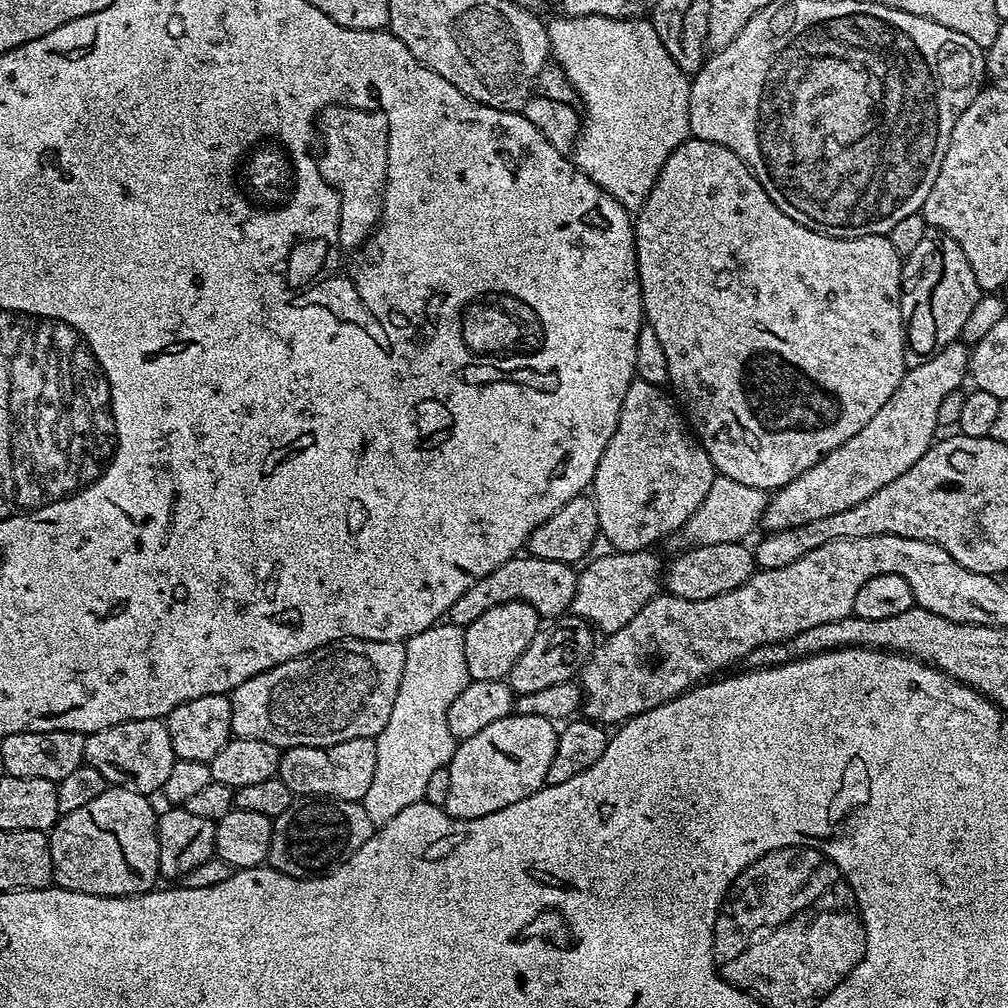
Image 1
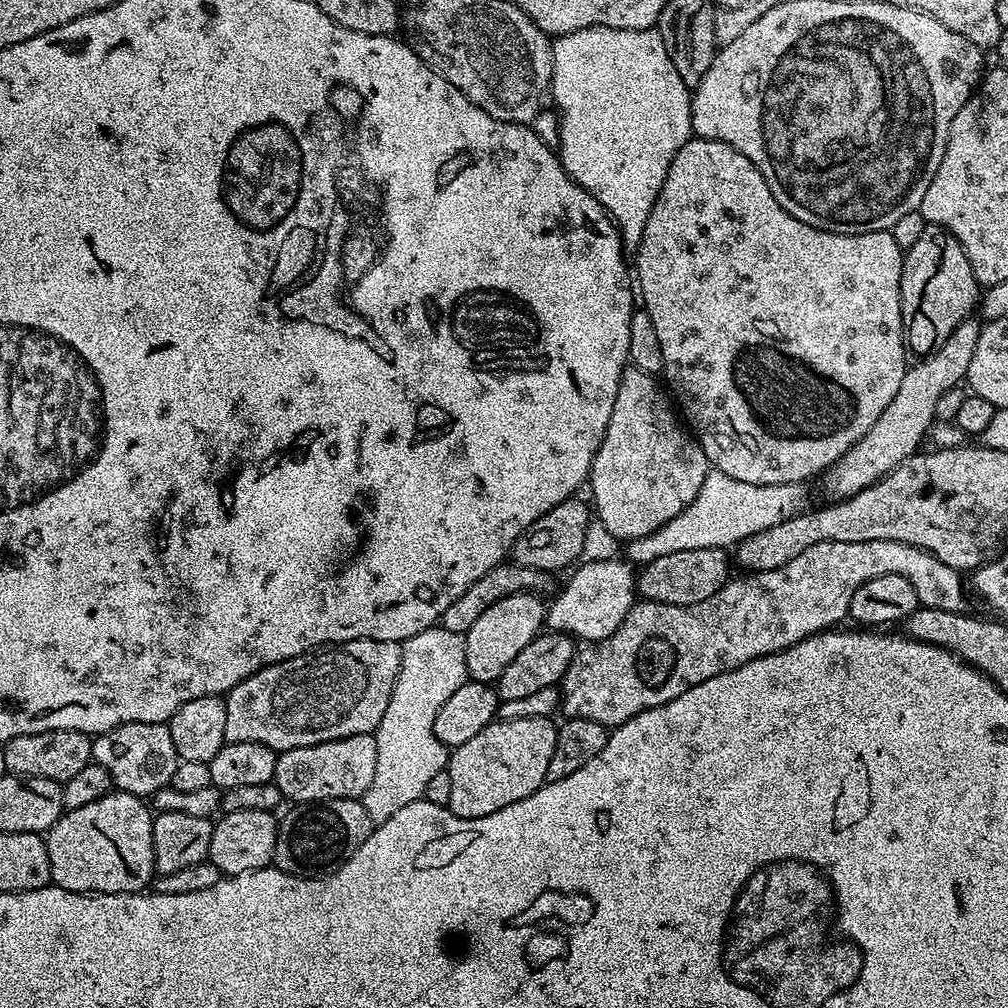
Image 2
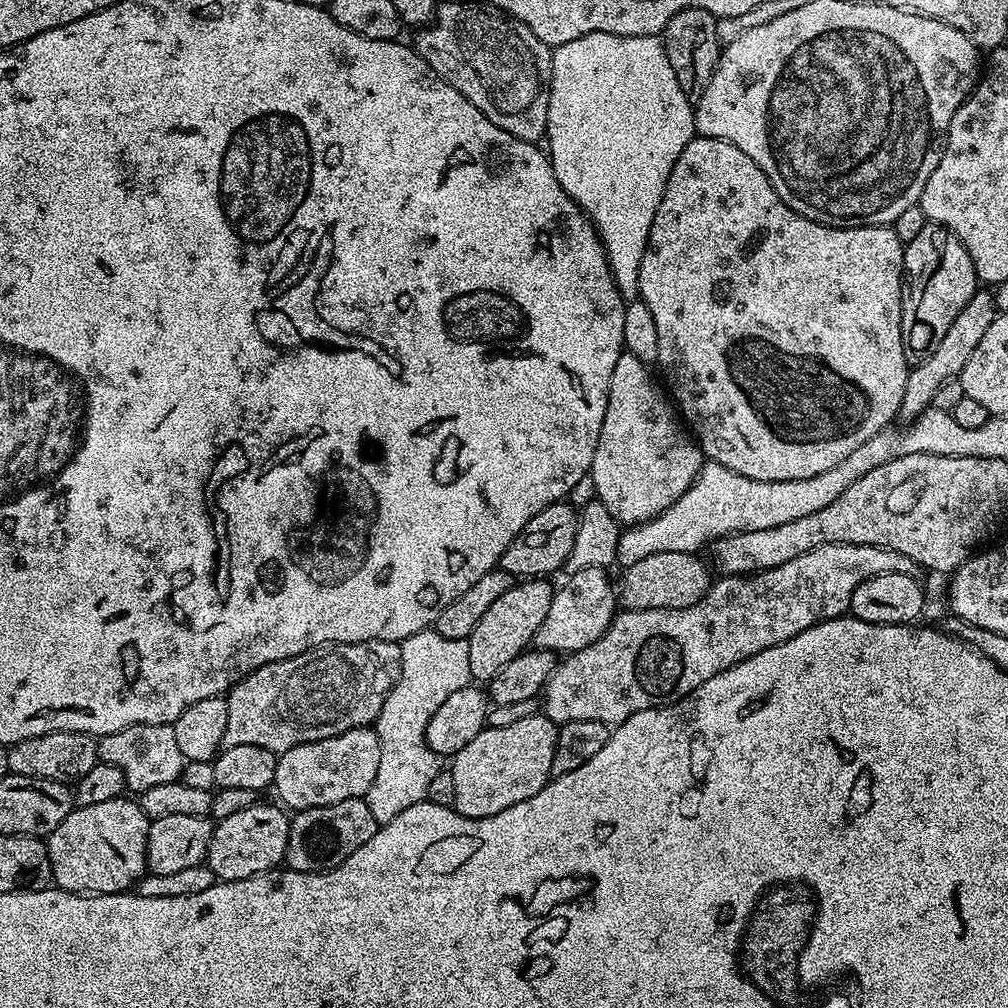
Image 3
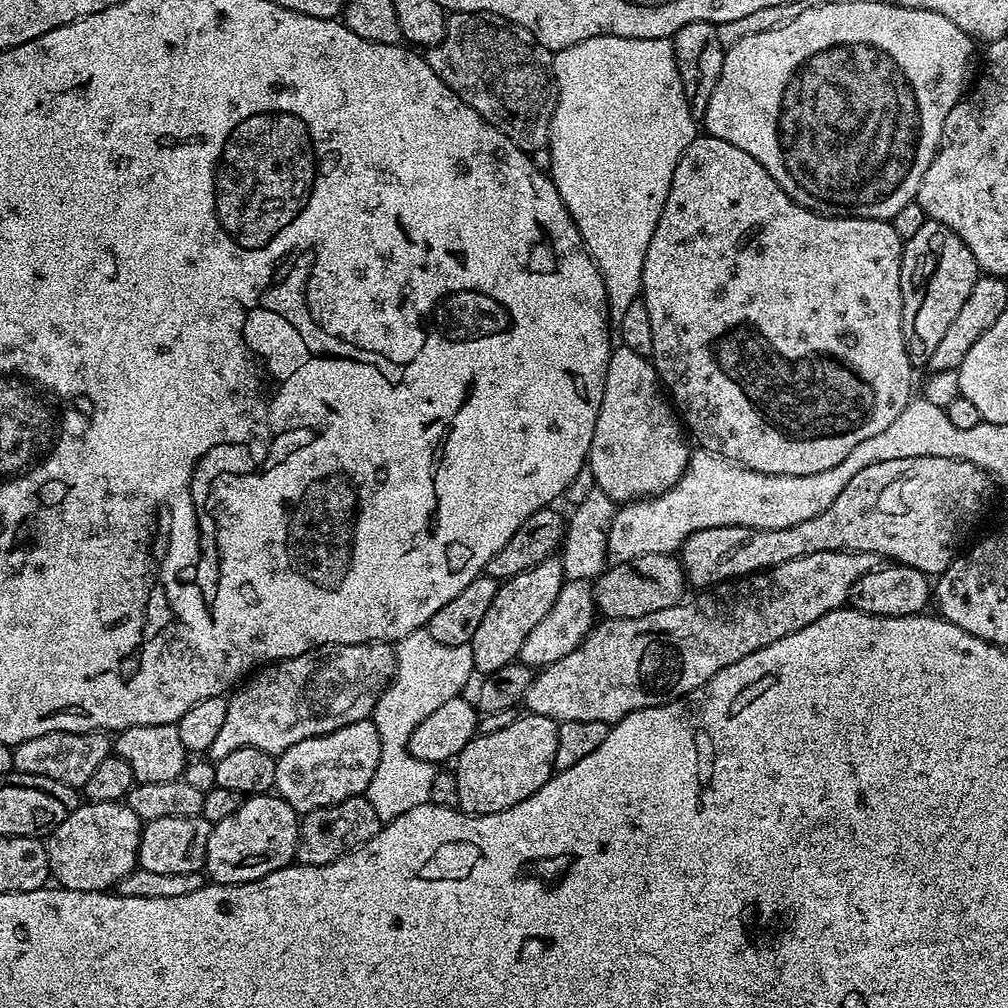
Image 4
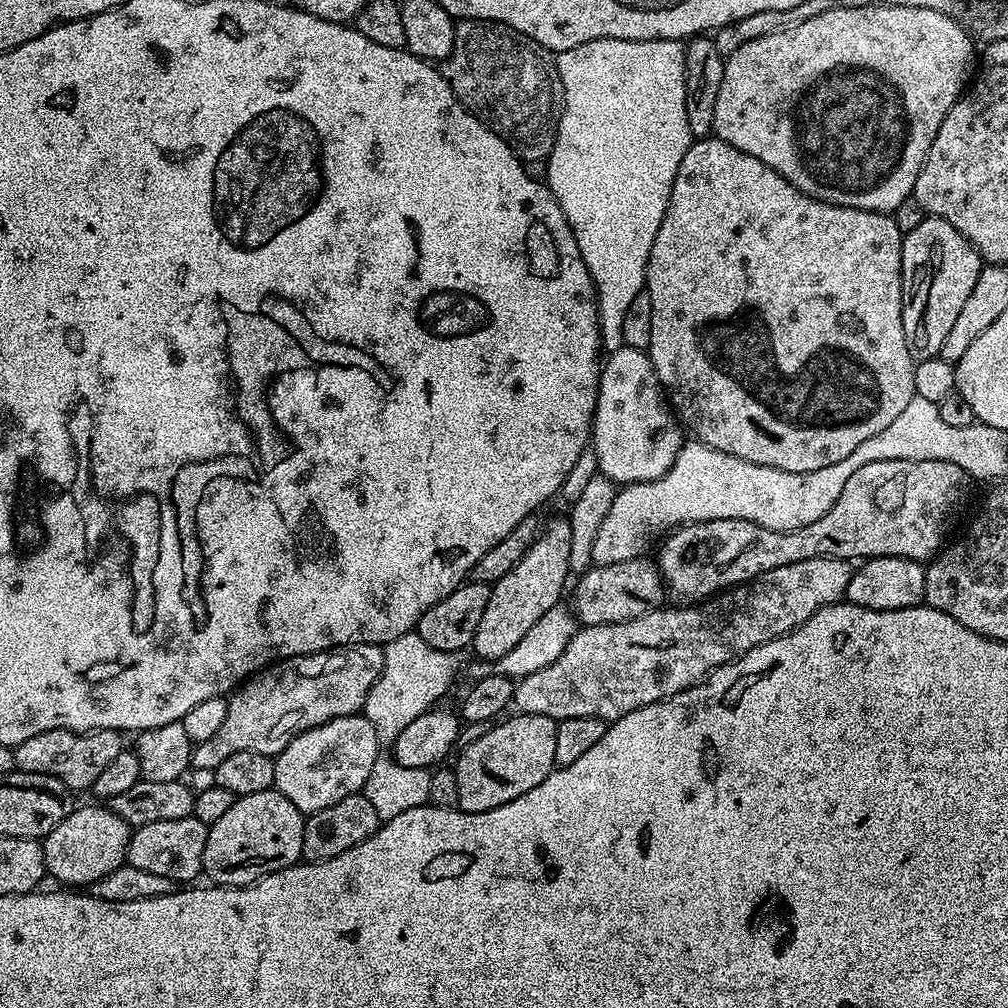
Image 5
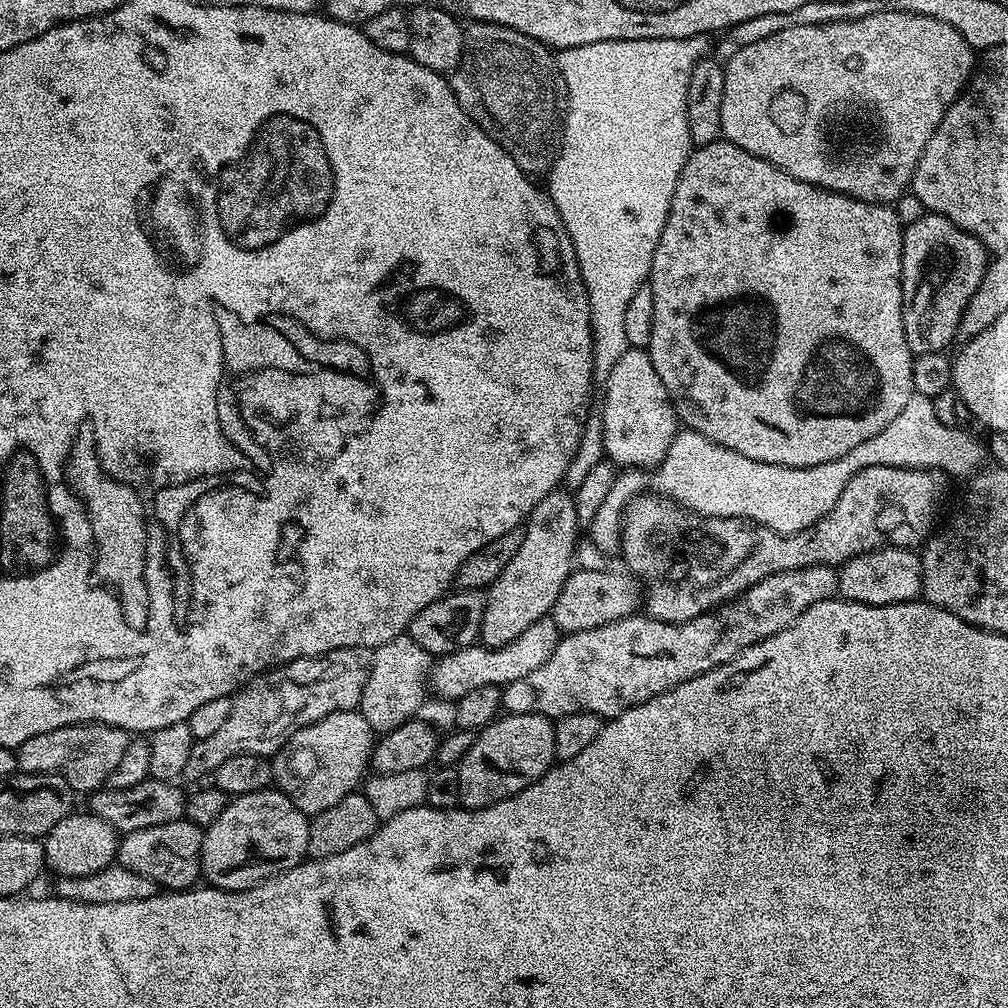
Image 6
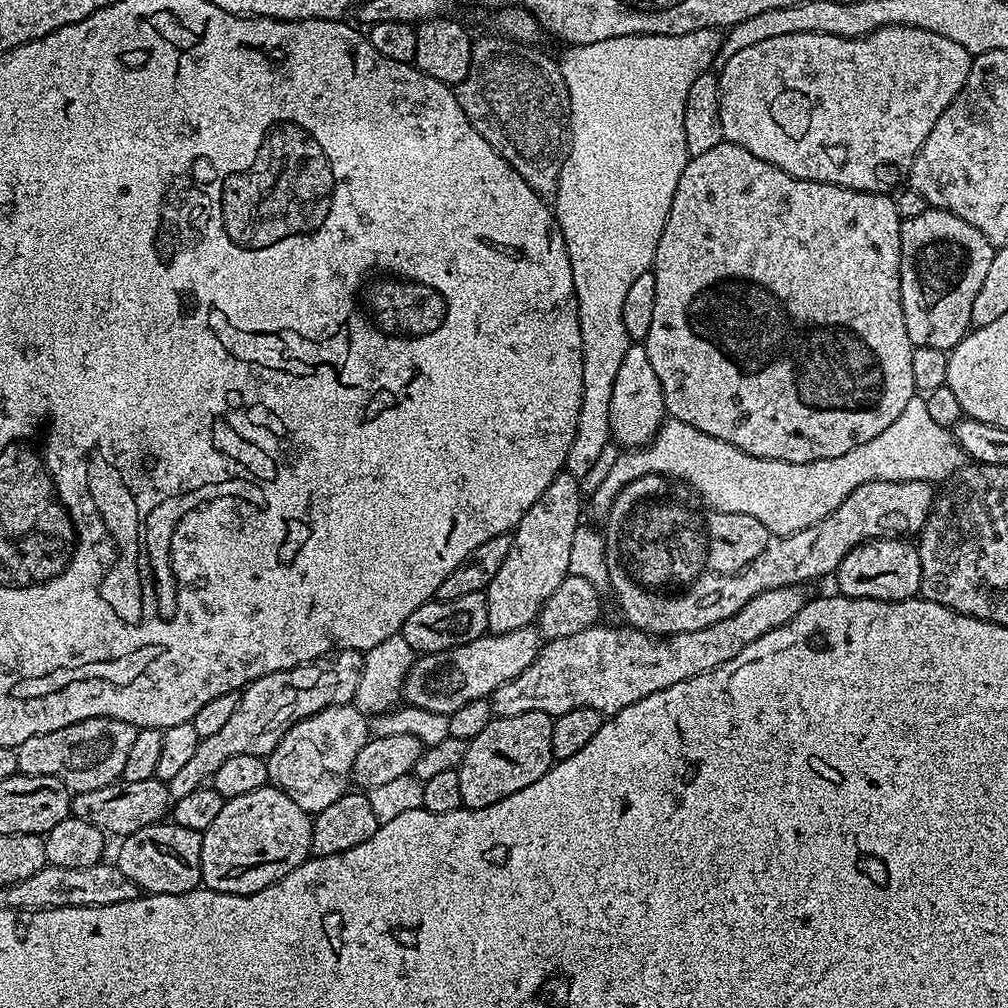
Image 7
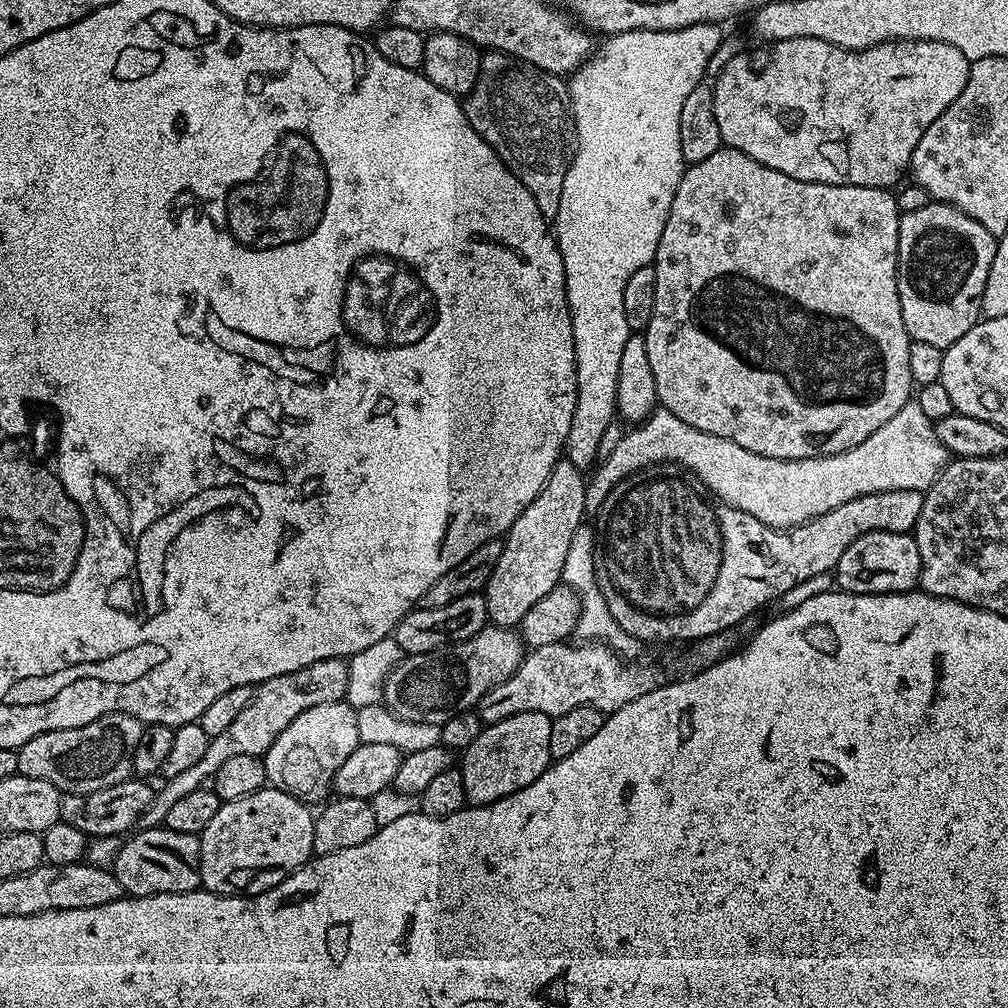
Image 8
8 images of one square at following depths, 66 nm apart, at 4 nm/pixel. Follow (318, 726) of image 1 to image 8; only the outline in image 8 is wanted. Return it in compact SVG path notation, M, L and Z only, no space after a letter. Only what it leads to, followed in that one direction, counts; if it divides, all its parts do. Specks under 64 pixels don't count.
M326 658L322 662L314 662L302 670L294 670L290 674L278 674L278 678L270 678L264 681L253 691L252 701L222 730L222 734L211 737L206 746L206 754L202 754L190 770L183 774L174 774L163 781L164 789L157 791L152 797L150 806L146 808L139 822L140 828L158 828L163 825L170 806L178 802L178 798L198 790L202 778L208 774L216 774L230 758L237 754L250 754L251 756L263 757L270 750L274 738L302 714L302 710L310 710L310 706L322 706L322 702L338 702L344 700L348 694L348 660L344 658Z

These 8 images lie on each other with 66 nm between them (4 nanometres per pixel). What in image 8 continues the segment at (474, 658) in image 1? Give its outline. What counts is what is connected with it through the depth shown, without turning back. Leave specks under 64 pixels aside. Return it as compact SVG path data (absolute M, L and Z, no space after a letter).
M561 458L554 466L554 470L550 470L550 478L546 478L546 486L542 486L538 498L534 498L534 502L530 502L530 506L526 506L526 510L518 514L518 518L503 537L504 549L482 593L488 607L488 619L495 627L516 628L522 622L522 618L526 618L530 606L546 598L546 594L550 594L550 590L554 590L556 585L561 583L572 535L574 535L574 530L578 530L578 526L586 520L585 502L585 473L578 466L570 463L567 458Z

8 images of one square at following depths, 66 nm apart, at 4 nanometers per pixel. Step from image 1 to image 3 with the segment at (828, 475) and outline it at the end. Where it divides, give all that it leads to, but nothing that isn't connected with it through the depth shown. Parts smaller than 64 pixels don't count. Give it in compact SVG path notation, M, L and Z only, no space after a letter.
M977 290L972 295L970 302L962 306L962 314L958 314L958 318L954 318L954 323L950 325L950 330L946 330L946 335L942 337L940 345L925 360L919 361L909 371L906 378L906 390L902 394L898 413L900 420L911 422L917 416L921 416L925 410L933 407L934 394L938 394L938 390L942 390L942 386L948 381L959 377L966 362L970 362L970 354L974 354L978 342L982 342L982 334L990 330L990 322L994 322L997 314L996 297L991 291Z

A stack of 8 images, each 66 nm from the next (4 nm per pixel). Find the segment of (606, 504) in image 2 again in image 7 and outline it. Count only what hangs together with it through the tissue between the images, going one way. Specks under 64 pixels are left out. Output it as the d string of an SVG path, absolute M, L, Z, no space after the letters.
M633 343L626 350L626 358L622 358L622 366L618 366L618 375L614 378L614 391L610 394L612 440L625 449L650 444L665 419L662 386L658 382L658 374L654 374L650 354L646 354L643 343Z

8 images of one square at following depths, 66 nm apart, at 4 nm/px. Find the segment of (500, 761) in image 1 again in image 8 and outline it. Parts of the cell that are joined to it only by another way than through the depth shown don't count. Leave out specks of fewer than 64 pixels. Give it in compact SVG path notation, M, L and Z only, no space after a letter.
M523 712L502 722L481 727L478 738L463 749L464 764L459 765L466 786L469 805L493 804L534 782L553 763L550 754L550 726L552 717L544 712Z

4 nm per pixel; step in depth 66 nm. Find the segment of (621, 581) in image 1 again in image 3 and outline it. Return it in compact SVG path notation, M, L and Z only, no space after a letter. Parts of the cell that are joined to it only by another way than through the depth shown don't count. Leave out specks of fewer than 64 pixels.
M603 568L578 570L569 575L565 584L552 593L550 610L546 610L546 622L542 622L535 643L557 654L571 654L581 652L602 638L618 615L618 588L607 575L609 573Z

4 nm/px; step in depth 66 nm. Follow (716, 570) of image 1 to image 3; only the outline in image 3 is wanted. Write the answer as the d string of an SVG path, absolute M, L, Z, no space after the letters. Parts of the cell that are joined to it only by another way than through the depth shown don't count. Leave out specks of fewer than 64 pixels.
M659 552L650 554L623 569L624 581L619 581L618 596L628 610L638 608L685 608L694 606L712 589L712 568L695 552Z

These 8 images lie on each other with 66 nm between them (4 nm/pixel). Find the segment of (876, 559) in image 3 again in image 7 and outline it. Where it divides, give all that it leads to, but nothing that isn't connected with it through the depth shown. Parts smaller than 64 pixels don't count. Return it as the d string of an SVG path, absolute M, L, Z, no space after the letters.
M798 584L766 590L750 598L730 618L722 618L722 622L667 638L649 636L627 626L593 626L566 638L547 641L518 678L510 678L510 682L492 691L492 711L496 716L544 712L553 718L579 708L593 708L605 714L621 712L658 690L666 690L666 686L674 686L674 682L694 678L722 666L722 662L730 662L750 642L758 642L762 634L770 634L770 630L790 622L810 599L809 593L803 591Z

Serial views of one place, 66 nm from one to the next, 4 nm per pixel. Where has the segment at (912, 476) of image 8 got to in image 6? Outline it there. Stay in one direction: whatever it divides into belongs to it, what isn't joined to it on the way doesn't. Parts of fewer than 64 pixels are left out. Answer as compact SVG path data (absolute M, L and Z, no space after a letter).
M915 394L908 399L906 406L902 406L902 410L896 415L894 422L890 422L882 430L878 430L878 434L874 434L874 438L866 438L866 442L854 446L854 450L842 454L842 458L838 458L834 462L822 462L818 466L810 466L809 468L787 468L781 464L758 462L754 458L746 458L734 450L723 448L721 444L707 440L700 432L680 430L670 442L664 460L656 465L651 475L642 468L629 468L616 472L613 485L607 492L607 497L603 499L598 514L595 514L592 522L587 525L586 532L588 530L587 535L598 546L598 550L602 550L605 554L619 553L620 525L624 523L626 506L636 496L645 495L651 489L648 487L653 484L656 487L653 489L659 495L675 500L677 505L683 506L689 513L697 516L725 516L726 518L753 520L755 524L761 524L770 530L783 532L784 535L789 536L797 532L797 525L809 528L814 526L814 522L818 522L823 516L830 514L830 510L834 510L834 502L838 502L838 494L842 494L842 490L846 490L846 482L857 476L863 468L870 466L935 468L949 477L964 476L963 478L968 478L985 467L984 460L986 464L986 448L981 441L979 444L964 428L942 426L942 422L938 422L938 417L934 415L932 397Z

